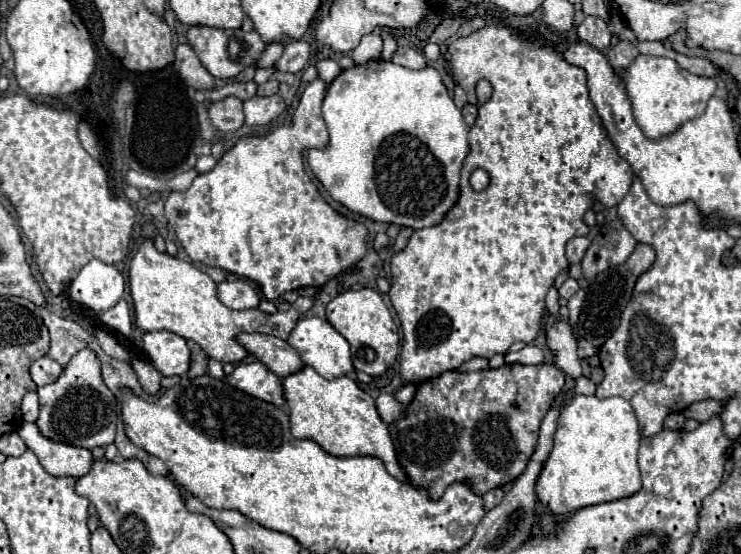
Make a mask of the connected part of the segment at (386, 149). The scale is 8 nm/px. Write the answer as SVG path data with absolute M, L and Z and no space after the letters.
M373 60L343 70L327 90L323 118L329 130L329 144L309 150L307 162L329 196L351 212L373 222L419 230L439 224L459 200L459 172L469 154L469 126L435 68L409 70L387 60Z

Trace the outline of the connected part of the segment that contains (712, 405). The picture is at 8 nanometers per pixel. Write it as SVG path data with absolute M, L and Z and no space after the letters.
M703 400L703 402L695 402L695 404L691 404L691 406L685 410L685 416L703 422L703 420L709 420L713 414L723 412L723 406L725 406L725 404L723 404L721 400Z

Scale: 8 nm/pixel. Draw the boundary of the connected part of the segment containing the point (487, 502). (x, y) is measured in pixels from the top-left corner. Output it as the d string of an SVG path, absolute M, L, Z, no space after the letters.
M495 488L495 490L487 492L487 494L483 496L483 508L485 508L485 510L495 508L495 506L501 502L501 498L503 498L503 490L501 490L501 488Z

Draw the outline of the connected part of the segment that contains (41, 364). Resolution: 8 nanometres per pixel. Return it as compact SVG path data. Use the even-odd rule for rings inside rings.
M43 356L43 358L39 358L39 360L35 360L31 364L31 378L33 378L33 382L39 388L39 386L45 386L45 384L55 382L59 378L61 370L63 368L55 360L51 360L49 356Z

